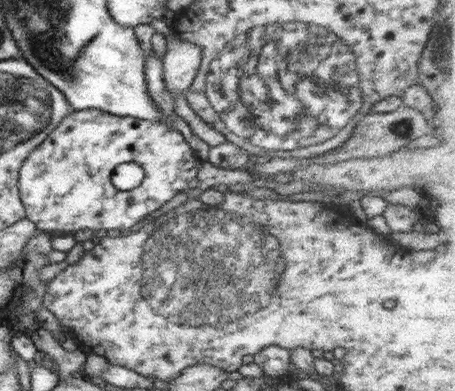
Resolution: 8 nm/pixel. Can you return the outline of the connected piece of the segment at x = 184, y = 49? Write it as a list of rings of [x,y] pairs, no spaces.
[[[166,38],[165,86],[174,98],[188,90],[202,62],[202,49],[181,38]]]

